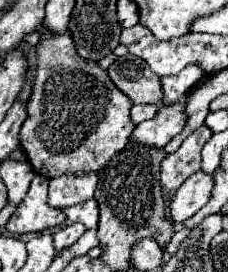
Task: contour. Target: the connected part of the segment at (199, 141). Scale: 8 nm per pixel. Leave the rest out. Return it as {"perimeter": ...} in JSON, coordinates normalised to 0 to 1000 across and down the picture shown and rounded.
{"perimeter":[[[877,467],[860,489],[807,511],[798,540],[772,563],[737,570],[711,592],[711,702],[728,724],[746,724],[807,658],[877,621],[877,555],[921,504],[930,482],[912,467]]]}

